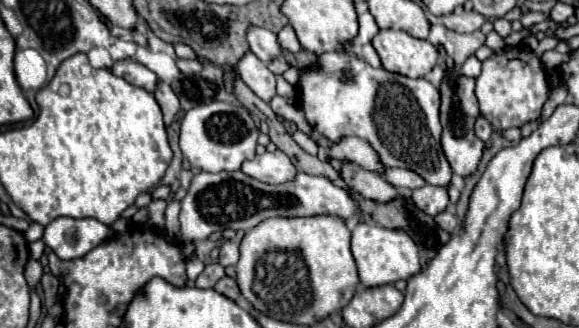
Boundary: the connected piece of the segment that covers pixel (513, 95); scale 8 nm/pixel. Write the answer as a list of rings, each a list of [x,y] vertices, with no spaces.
[[[514,46],[514,48],[504,48],[504,50],[494,50],[494,54],[482,62],[482,72],[476,78],[476,98],[480,102],[480,114],[492,124],[494,130],[506,130],[510,126],[524,126],[526,122],[540,120],[542,108],[546,100],[550,98],[550,86],[546,82],[546,72],[540,62],[540,58],[526,46]]]

